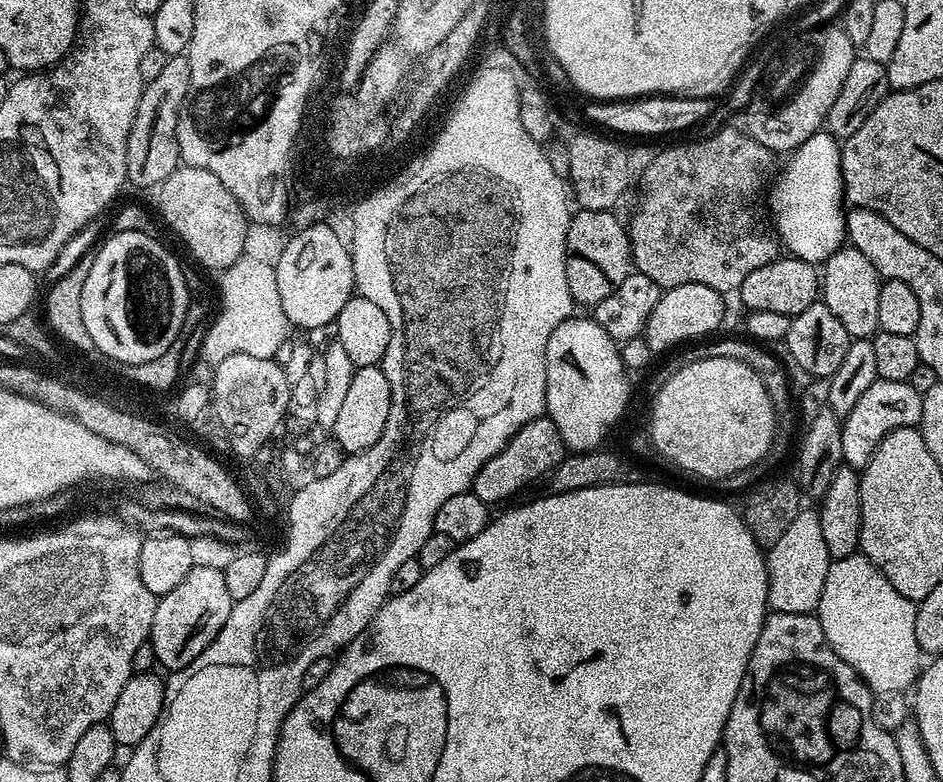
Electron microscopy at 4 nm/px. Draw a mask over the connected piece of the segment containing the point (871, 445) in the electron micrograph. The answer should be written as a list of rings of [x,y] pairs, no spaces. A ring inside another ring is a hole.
[[[878,378],[872,383],[870,390],[866,390],[862,398],[858,398],[858,402],[854,404],[854,410],[850,410],[850,414],[843,417],[840,429],[844,464],[850,468],[863,470],[888,432],[899,428],[917,427],[921,414],[922,395],[914,390],[907,380],[890,382]]]

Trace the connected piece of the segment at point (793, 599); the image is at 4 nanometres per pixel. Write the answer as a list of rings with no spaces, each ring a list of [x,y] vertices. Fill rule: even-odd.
[[[801,507],[800,512],[782,530],[782,538],[767,549],[768,562],[768,606],[772,612],[815,613],[820,601],[820,591],[826,582],[826,570],[830,557],[826,542],[822,538],[820,513],[815,507]]]

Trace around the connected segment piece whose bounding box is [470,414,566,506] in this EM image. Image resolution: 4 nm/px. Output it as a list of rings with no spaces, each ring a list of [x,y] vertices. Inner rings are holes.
[[[547,414],[530,418],[520,429],[512,434],[511,440],[504,447],[497,450],[488,461],[481,464],[473,475],[470,491],[482,502],[489,506],[495,506],[499,500],[508,500],[519,488],[527,489],[539,476],[545,476],[554,466],[564,461],[566,449],[562,434],[558,434],[558,426]]]

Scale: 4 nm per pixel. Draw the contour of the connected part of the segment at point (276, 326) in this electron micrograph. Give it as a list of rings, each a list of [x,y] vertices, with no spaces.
[[[244,255],[234,266],[223,269],[221,276],[222,310],[202,342],[201,359],[213,366],[238,353],[273,359],[290,331],[279,297],[275,267]]]

